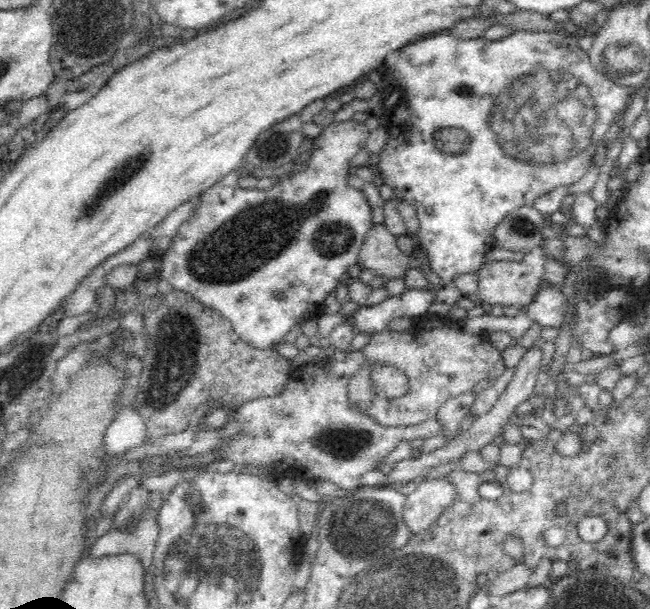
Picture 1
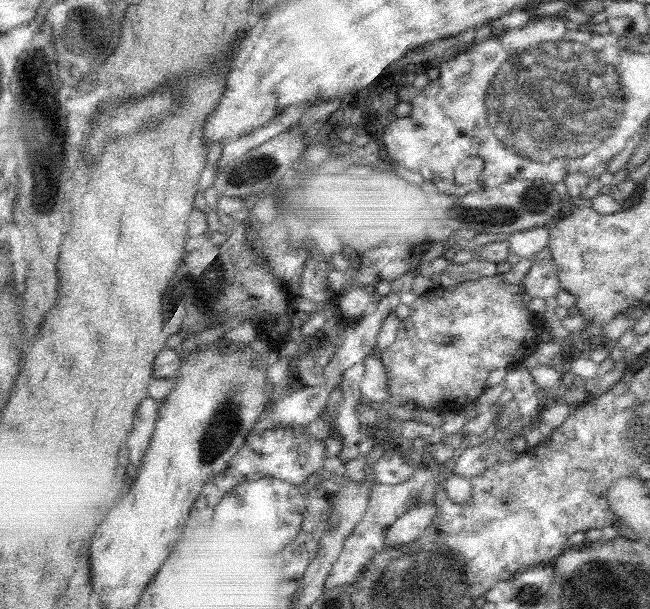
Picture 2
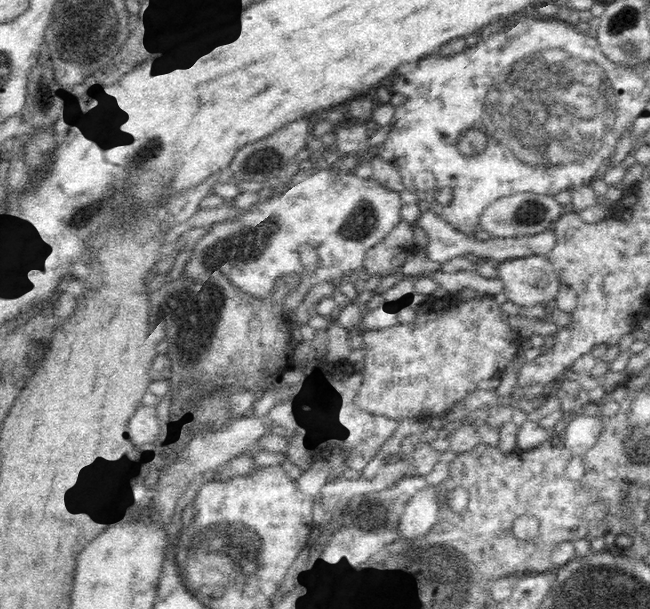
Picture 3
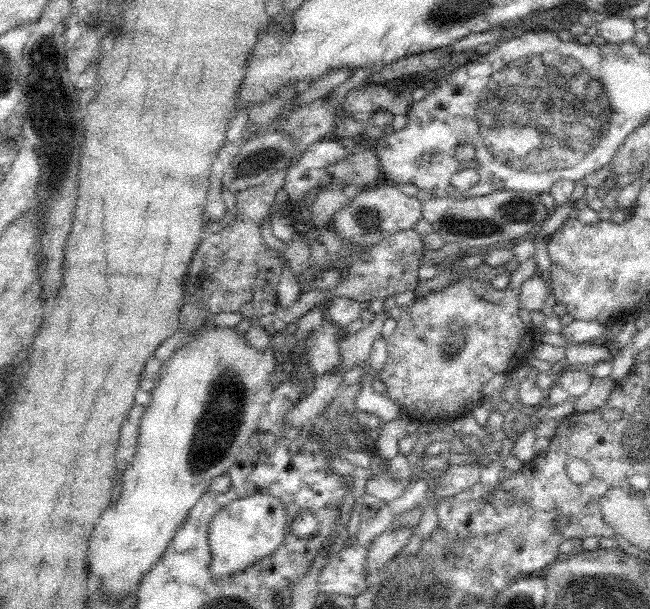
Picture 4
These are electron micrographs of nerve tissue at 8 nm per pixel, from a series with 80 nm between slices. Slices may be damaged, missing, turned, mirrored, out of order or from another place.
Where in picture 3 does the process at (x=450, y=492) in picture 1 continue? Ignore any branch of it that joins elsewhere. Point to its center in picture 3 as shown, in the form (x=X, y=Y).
(x=422, y=512)

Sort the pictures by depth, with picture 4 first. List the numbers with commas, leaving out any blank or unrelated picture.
4, 2, 3, 1

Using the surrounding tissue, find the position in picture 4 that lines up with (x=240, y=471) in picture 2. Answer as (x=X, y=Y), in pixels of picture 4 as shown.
(x=229, y=483)

